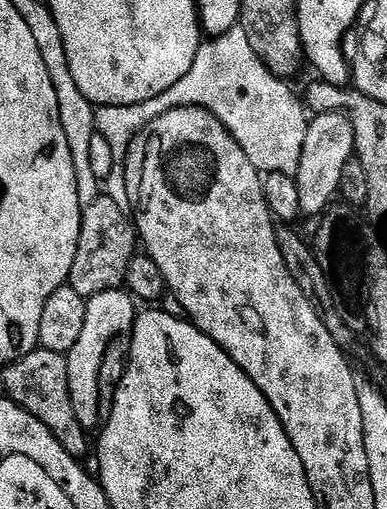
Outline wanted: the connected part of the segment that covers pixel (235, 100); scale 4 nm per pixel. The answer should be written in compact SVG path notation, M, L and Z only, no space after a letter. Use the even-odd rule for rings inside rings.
M238 27L202 43L195 55L195 63L191 63L191 71L187 71L187 75L183 75L183 79L179 79L179 83L175 83L175 87L163 91L163 95L155 95L155 99L147 99L143 103L134 105L100 106L96 110L97 132L103 135L103 139L107 139L107 143L111 143L111 151L118 163L121 163L124 162L129 144L133 142L139 130L148 127L155 119L159 119L159 115L163 115L167 111L184 105L194 105L200 109L206 109L208 113L219 119L219 123L223 123L223 127L227 127L227 131L235 139L235 143L239 143L239 147L243 147L243 155L247 155L247 159L251 159L251 163L257 168L258 173L295 175L299 171L303 139L307 135L310 118L305 117L307 109L302 98L298 94L296 97L289 85L292 84L288 80L276 77L262 63L259 55L255 55L255 47L251 47L251 39L247 39L247 31Z

